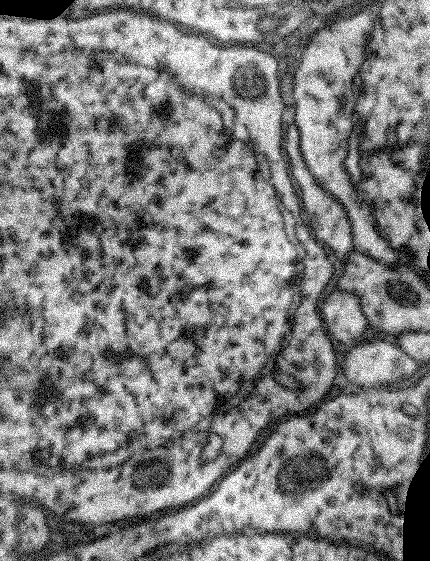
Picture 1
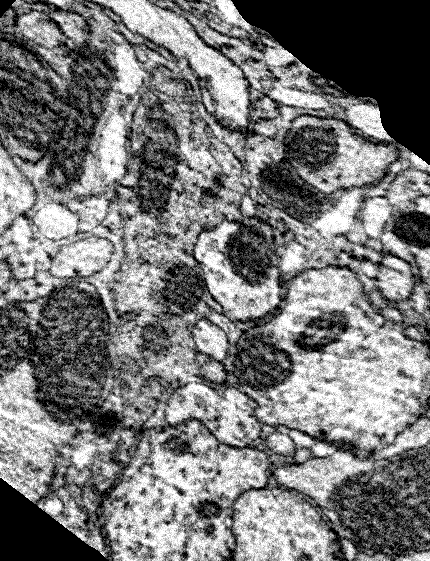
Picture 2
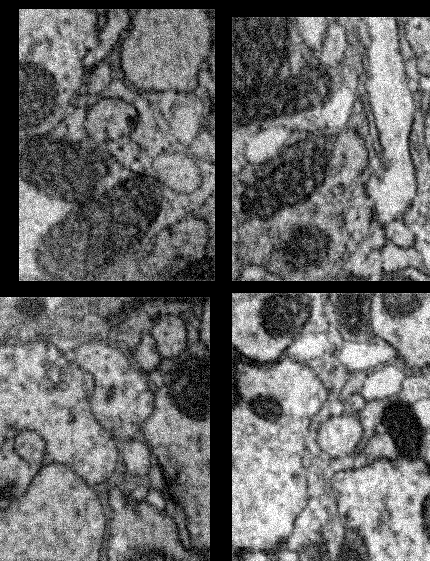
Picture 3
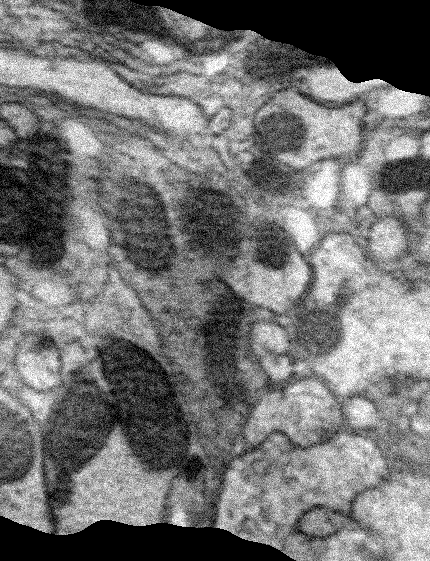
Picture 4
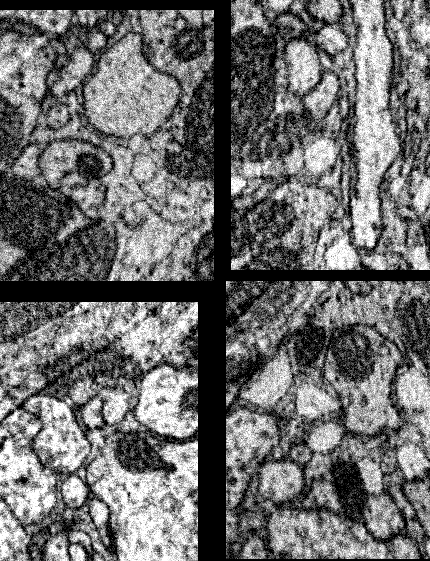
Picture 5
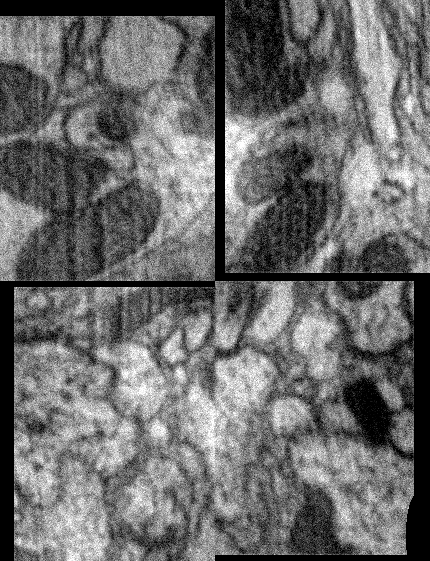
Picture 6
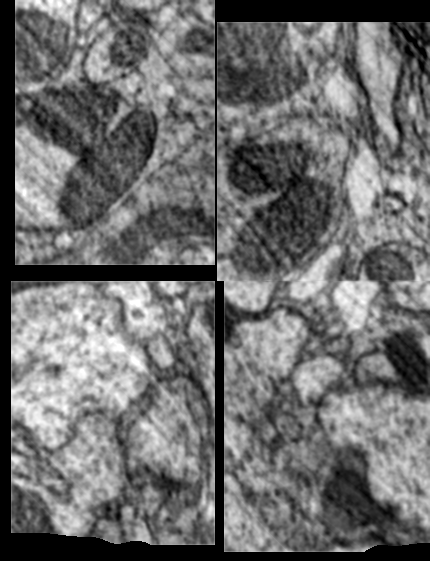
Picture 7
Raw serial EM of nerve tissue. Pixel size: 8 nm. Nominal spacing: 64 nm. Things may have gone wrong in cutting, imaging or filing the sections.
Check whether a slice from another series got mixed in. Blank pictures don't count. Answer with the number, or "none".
1

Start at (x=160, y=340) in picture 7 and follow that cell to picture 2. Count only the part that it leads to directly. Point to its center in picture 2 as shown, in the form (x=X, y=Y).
(x=279, y=443)

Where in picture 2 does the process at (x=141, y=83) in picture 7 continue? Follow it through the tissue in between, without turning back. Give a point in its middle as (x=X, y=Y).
(x=22, y=290)

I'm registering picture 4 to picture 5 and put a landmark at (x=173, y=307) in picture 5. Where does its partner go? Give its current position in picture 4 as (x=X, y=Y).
(x=174, y=274)

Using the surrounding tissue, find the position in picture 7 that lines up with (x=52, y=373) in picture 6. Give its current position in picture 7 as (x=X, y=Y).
(x=72, y=312)

